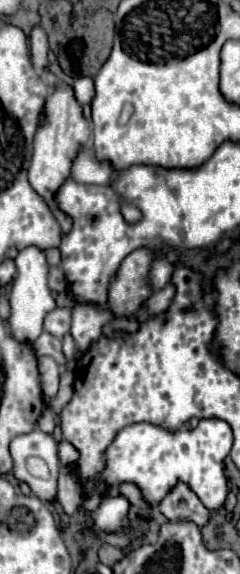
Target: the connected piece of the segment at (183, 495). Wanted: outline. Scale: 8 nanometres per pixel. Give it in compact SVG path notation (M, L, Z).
M178 483L176 487L172 487L156 507L170 521L190 519L200 527L204 527L212 515L212 511L204 507L204 503L198 499L198 495L194 495L194 491L190 491L190 487L186 487L186 483Z

